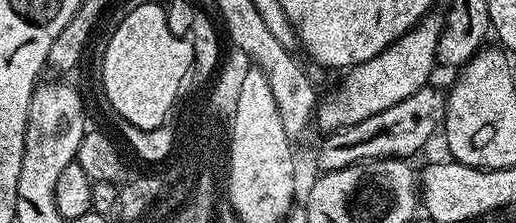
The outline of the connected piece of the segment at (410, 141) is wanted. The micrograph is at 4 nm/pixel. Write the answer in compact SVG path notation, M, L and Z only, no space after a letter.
M426 86L409 98L390 106L382 113L365 118L355 124L355 132L341 138L341 142L349 142L353 138L365 138L369 136L369 142L365 144L365 161L367 160L391 160L394 158L413 158L413 155L432 138L438 135L439 129L445 122L445 102L447 99L444 91Z

